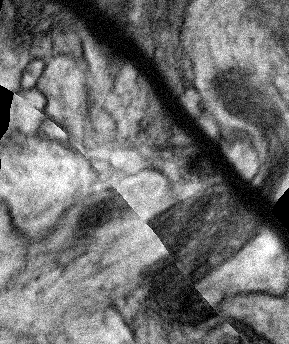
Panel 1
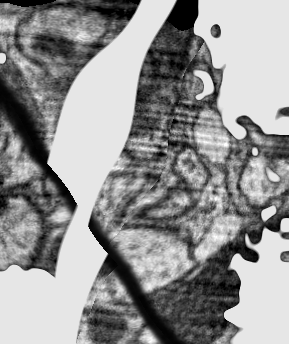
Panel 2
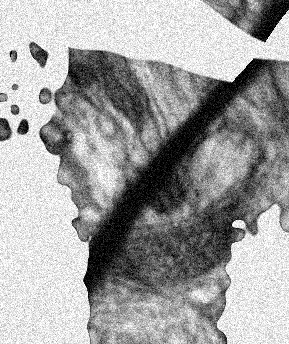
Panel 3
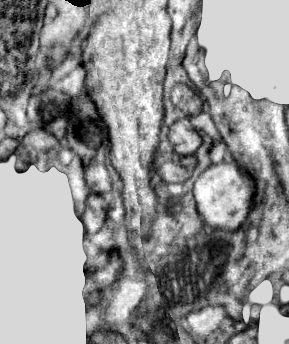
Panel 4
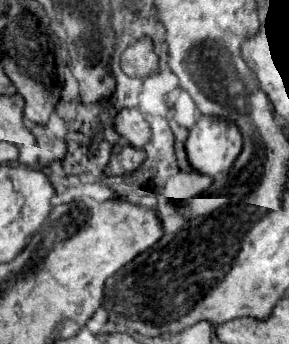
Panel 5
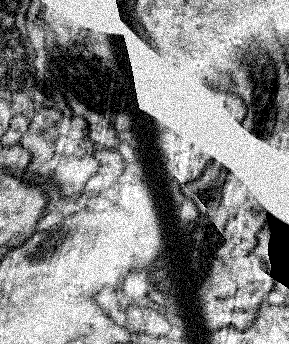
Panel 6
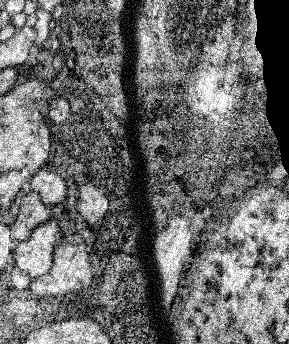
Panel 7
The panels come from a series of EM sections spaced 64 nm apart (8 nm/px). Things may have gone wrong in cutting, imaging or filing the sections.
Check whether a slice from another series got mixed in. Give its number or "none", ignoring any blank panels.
7

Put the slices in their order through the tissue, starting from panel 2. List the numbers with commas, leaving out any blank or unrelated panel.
2, 5, 1, 6, 3, 4

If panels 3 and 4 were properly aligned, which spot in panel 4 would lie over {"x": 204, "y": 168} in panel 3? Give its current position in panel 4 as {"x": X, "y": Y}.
{"x": 210, "y": 189}

